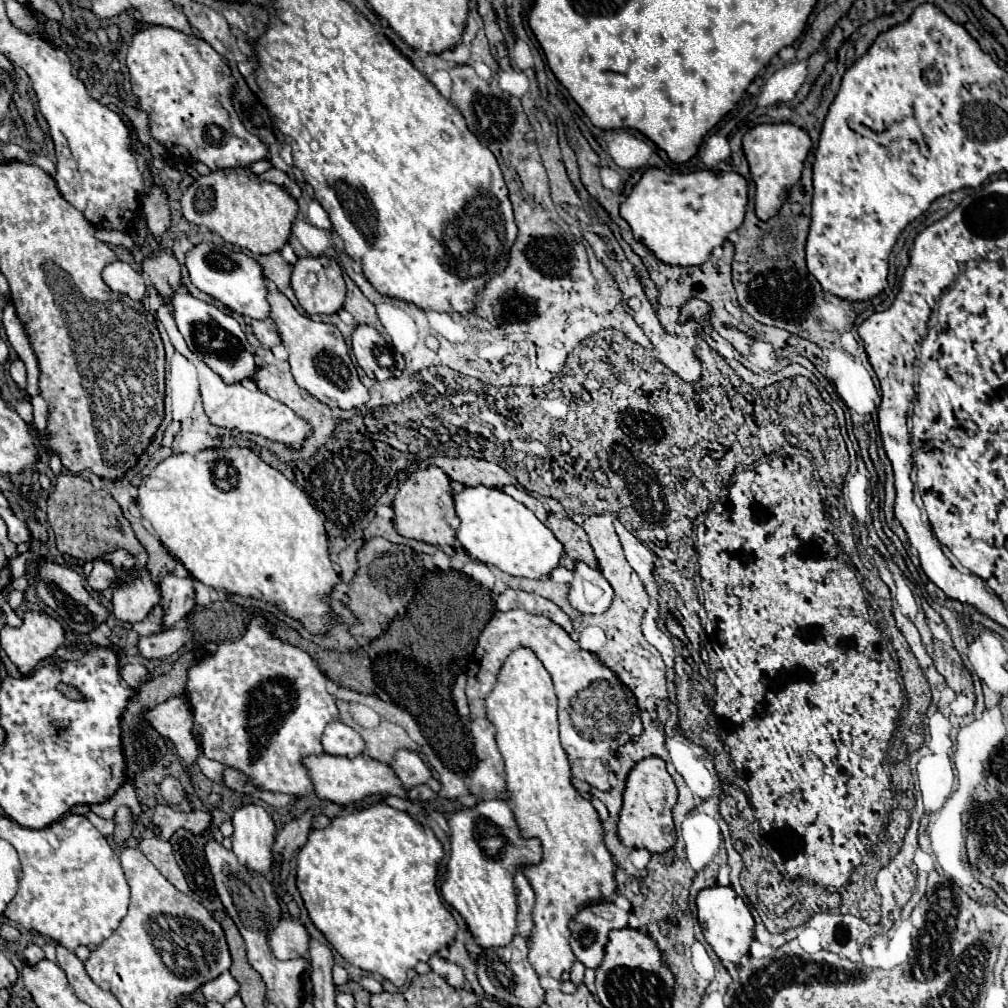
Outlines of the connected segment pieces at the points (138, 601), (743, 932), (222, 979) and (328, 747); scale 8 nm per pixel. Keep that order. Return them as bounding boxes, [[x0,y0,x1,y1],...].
[[113,569,161,623],[697,885,755,965],[199,971,239,1003],[323,721,365,757]]

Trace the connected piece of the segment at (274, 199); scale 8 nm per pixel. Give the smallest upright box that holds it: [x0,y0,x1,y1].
[181,169,297,255]

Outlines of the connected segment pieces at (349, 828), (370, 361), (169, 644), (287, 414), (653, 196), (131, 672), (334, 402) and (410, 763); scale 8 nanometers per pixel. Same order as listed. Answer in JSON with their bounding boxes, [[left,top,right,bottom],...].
[[297,803,457,987],[353,325,393,381],[137,629,187,659],[157,305,313,449],[621,167,747,265],[121,663,149,687],[267,291,369,409],[391,751,433,791]]

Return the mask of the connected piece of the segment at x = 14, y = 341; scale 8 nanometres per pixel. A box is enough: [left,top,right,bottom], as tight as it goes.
[3,303,39,395]

